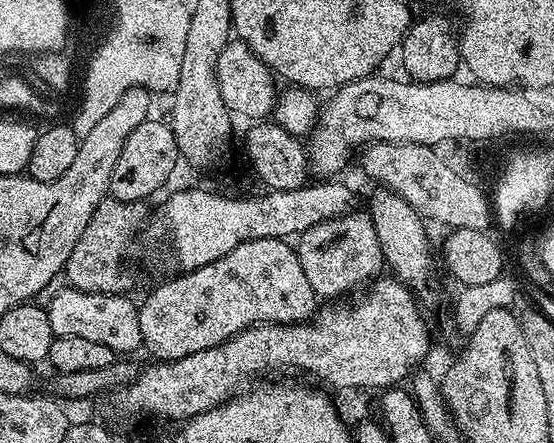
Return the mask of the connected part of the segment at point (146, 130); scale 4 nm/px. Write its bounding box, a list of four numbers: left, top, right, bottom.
[108,119,179,202]

